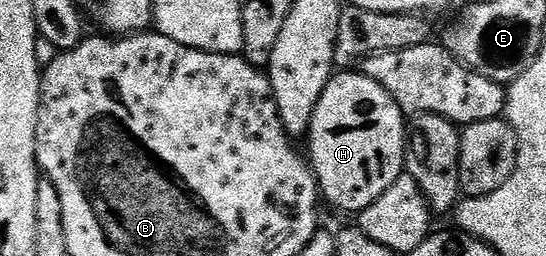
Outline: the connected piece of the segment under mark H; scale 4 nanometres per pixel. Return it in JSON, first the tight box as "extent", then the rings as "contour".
{"extent":[308,70,408,212],"contour":[[[342,70],[331,76],[308,133],[308,163],[323,201],[342,212],[362,212],[406,167],[408,120],[402,108],[372,78],[358,70]]]}

